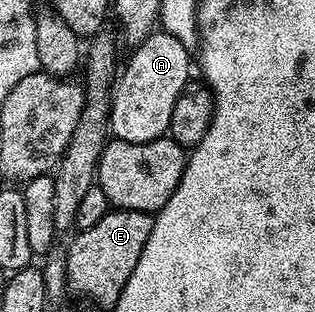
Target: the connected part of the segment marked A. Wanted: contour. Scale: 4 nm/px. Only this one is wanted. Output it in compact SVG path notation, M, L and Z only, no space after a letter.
M153 30L143 36L132 51L128 64L123 64L112 88L112 112L110 131L115 138L135 143L149 143L168 135L170 113L174 111L174 101L178 101L184 88L189 86L188 51L189 44L178 41L168 31Z

